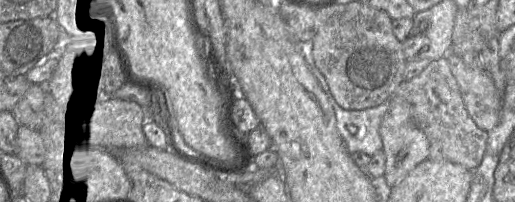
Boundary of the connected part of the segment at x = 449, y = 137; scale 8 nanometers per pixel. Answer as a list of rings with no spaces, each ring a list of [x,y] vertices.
[[[446,57],[431,61],[419,75],[403,81],[394,95],[408,102],[414,124],[428,138],[431,160],[449,161],[471,171],[480,165],[488,132],[480,129],[468,114]]]

